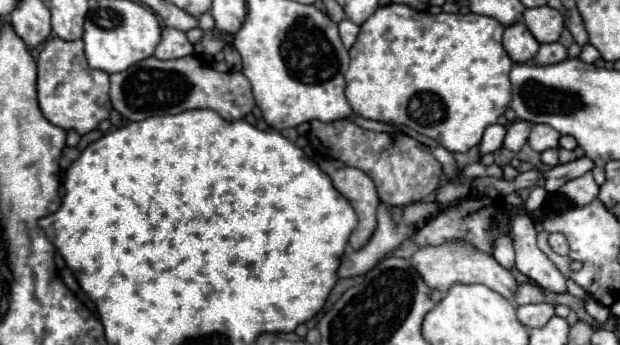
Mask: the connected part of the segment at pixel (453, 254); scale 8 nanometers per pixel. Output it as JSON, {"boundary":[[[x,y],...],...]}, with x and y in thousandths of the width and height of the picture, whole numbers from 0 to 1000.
{"boundary":[[[716,704],[716,716],[674,722],[671,739],[665,745],[665,768],[671,774],[671,786],[677,786],[681,809],[690,820],[690,832],[706,838],[710,849],[723,849],[723,838],[735,820],[745,820],[745,826],[777,820],[777,826],[790,832],[794,843],[800,843],[810,861],[826,872],[832,861],[832,843],[835,843],[835,814],[829,809],[829,797],[823,786],[806,774],[797,757],[797,745],[781,739],[774,728],[761,728],[761,716],[755,716],[748,704]]]}

